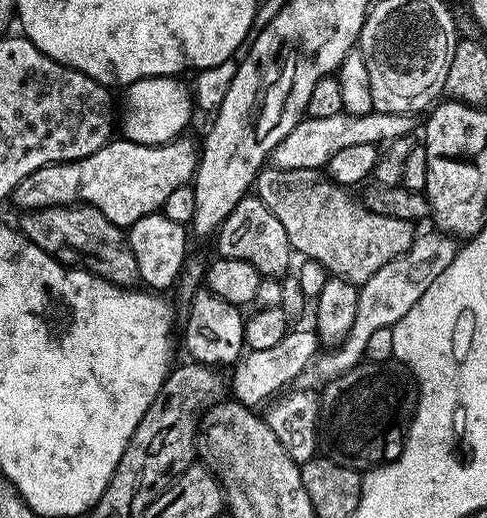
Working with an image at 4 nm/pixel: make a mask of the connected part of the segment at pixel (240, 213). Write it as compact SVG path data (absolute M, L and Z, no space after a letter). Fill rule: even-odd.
M255 193L245 195L242 201L238 201L238 205L234 205L234 213L230 213L219 231L215 232L215 239L215 254L221 259L250 261L261 277L283 277L289 274L291 267L288 266L294 260L290 237L286 237L286 229L282 229L278 217L266 209L260 196Z

